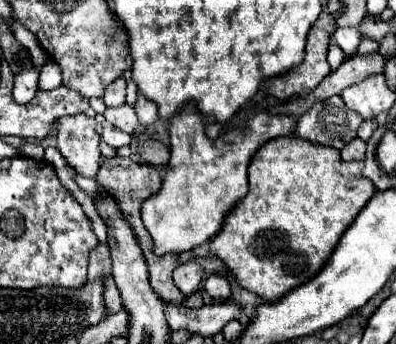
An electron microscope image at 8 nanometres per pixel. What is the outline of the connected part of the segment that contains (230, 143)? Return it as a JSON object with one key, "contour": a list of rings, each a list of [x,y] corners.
{"contour":[[[190,101],[168,119],[168,125],[172,157],[166,165],[166,177],[160,193],[148,197],[142,205],[142,221],[152,237],[152,251],[156,255],[180,255],[212,239],[232,205],[248,193],[248,163],[252,155],[266,141],[290,135],[296,119],[256,113],[248,127],[240,127],[240,131],[230,131],[230,135],[212,141],[206,137],[202,115]]]}

